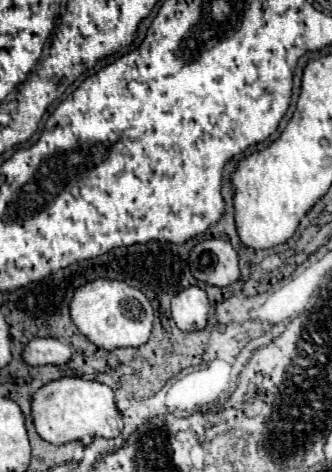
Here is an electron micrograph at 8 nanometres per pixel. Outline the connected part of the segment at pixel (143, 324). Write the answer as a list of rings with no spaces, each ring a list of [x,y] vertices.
[[[98,278],[78,288],[70,302],[70,316],[76,328],[92,344],[104,350],[144,346],[150,340],[150,332],[154,328],[154,310],[150,300],[138,288],[132,288],[120,280]]]

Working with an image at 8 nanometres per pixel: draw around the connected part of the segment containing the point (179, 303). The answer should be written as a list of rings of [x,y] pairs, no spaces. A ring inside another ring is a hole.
[[[190,286],[172,298],[172,318],[184,332],[204,330],[208,324],[210,302],[200,286]]]

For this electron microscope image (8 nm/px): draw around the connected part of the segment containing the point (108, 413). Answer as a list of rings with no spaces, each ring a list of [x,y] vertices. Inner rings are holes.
[[[60,378],[42,386],[34,394],[32,416],[36,432],[50,444],[68,444],[74,440],[82,440],[84,436],[116,438],[124,428],[112,388],[82,378]]]

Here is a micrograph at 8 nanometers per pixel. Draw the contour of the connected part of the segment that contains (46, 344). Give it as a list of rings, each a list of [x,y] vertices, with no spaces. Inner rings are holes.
[[[34,338],[30,344],[24,346],[22,356],[30,366],[62,366],[72,358],[72,348],[56,338]]]

